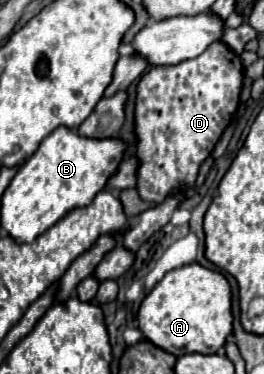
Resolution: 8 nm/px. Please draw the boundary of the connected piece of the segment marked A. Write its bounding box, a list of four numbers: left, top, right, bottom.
[138,263,232,355]

